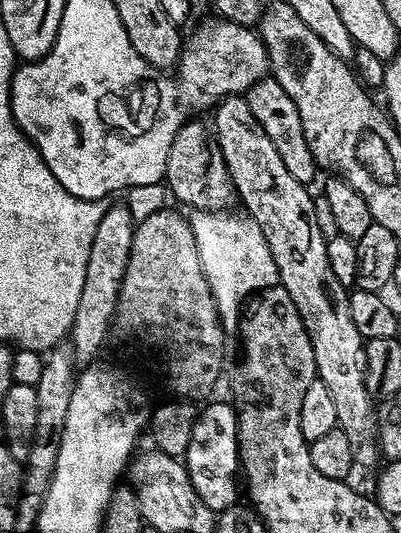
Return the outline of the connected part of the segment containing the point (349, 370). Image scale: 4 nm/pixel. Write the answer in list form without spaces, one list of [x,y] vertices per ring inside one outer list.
[[[240,94],[228,96],[217,104],[213,115],[213,127],[217,130],[215,146],[220,151],[223,161],[229,170],[236,198],[241,199],[243,206],[249,210],[248,218],[252,220],[258,231],[265,238],[265,244],[271,249],[271,257],[275,261],[275,269],[279,285],[287,289],[295,309],[303,321],[303,329],[311,343],[315,365],[316,378],[327,385],[327,393],[331,393],[331,402],[335,404],[337,425],[347,435],[353,450],[353,461],[358,468],[378,466],[379,447],[375,442],[375,399],[370,395],[365,384],[365,345],[359,329],[351,321],[349,313],[349,291],[331,273],[331,265],[327,265],[327,245],[323,233],[319,233],[319,225],[315,221],[313,208],[314,196],[309,195],[310,188],[304,183],[295,181],[291,173],[287,173],[287,165],[279,158],[272,141],[261,131],[261,128],[251,122],[249,108]]]

